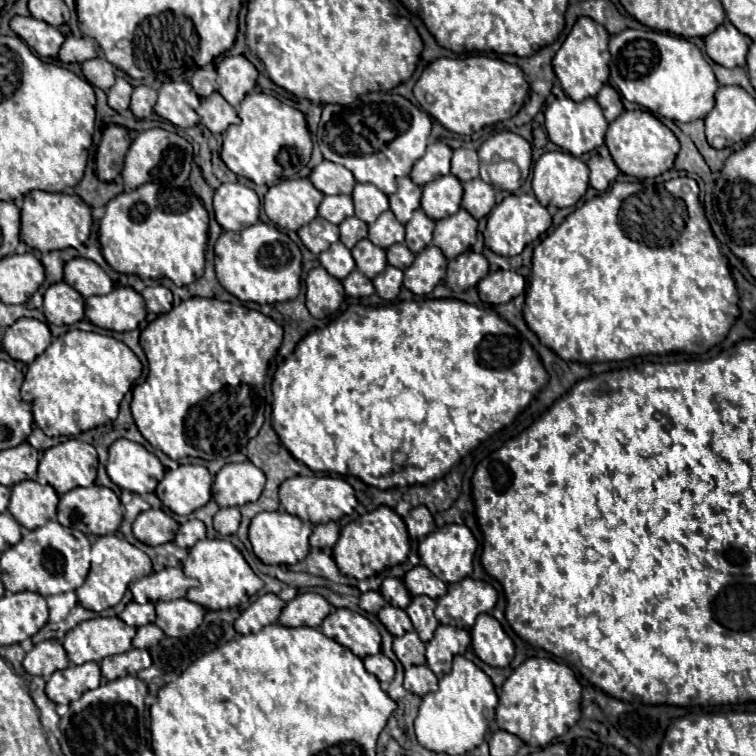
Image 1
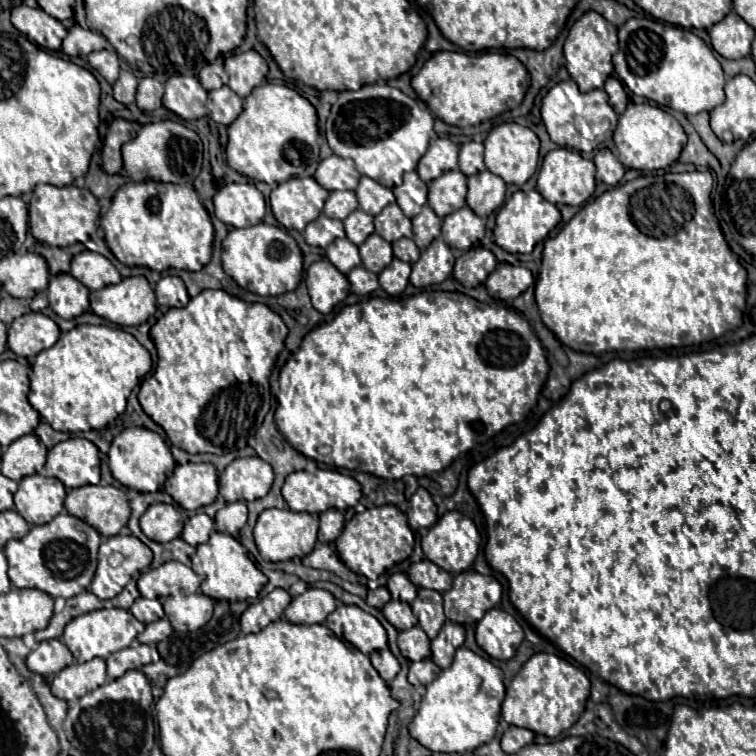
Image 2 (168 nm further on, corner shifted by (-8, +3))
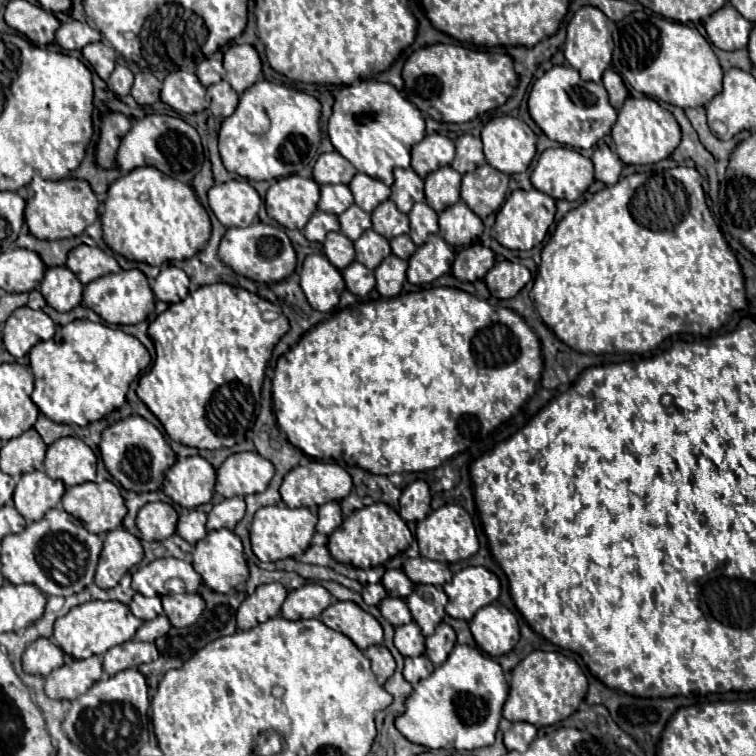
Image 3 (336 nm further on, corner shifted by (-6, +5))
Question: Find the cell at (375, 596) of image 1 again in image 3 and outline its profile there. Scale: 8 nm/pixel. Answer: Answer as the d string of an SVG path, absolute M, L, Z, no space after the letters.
M372 584L372 586L366 586L364 592L362 592L362 598L368 606L378 606L384 598L386 598L386 590L382 584Z

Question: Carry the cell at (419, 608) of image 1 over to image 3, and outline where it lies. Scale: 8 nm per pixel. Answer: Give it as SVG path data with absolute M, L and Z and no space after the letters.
M418 584L414 588L414 594L410 594L410 598L406 598L406 604L410 606L410 612L424 636L434 634L436 626L446 616L444 614L446 602L448 602L448 598L442 588L424 586L424 584Z

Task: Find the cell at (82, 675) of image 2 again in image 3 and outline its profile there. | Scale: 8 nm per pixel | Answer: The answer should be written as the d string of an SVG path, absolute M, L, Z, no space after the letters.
M100 656L86 660L68 660L58 670L52 670L46 678L46 694L58 700L74 700L84 694L94 682L102 678Z

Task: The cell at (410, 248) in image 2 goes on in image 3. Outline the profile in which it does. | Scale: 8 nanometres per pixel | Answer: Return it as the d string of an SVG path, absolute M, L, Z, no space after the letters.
M406 234L392 238L392 240L390 240L390 246L392 246L392 252L394 252L398 258L402 258L402 260L408 260L408 258L414 254L414 250L416 250L416 244L414 244Z

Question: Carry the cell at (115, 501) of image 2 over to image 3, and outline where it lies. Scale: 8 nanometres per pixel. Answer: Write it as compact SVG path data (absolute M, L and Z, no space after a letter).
M84 482L70 486L62 496L62 506L94 534L106 534L120 528L126 516L124 498L112 482Z

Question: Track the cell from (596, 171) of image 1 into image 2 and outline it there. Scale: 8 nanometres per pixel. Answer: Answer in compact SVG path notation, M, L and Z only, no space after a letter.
M608 148L598 150L598 154L594 156L594 164L596 164L596 170L598 170L596 180L610 184L610 186L616 186L626 172L624 166L620 164L620 160Z

